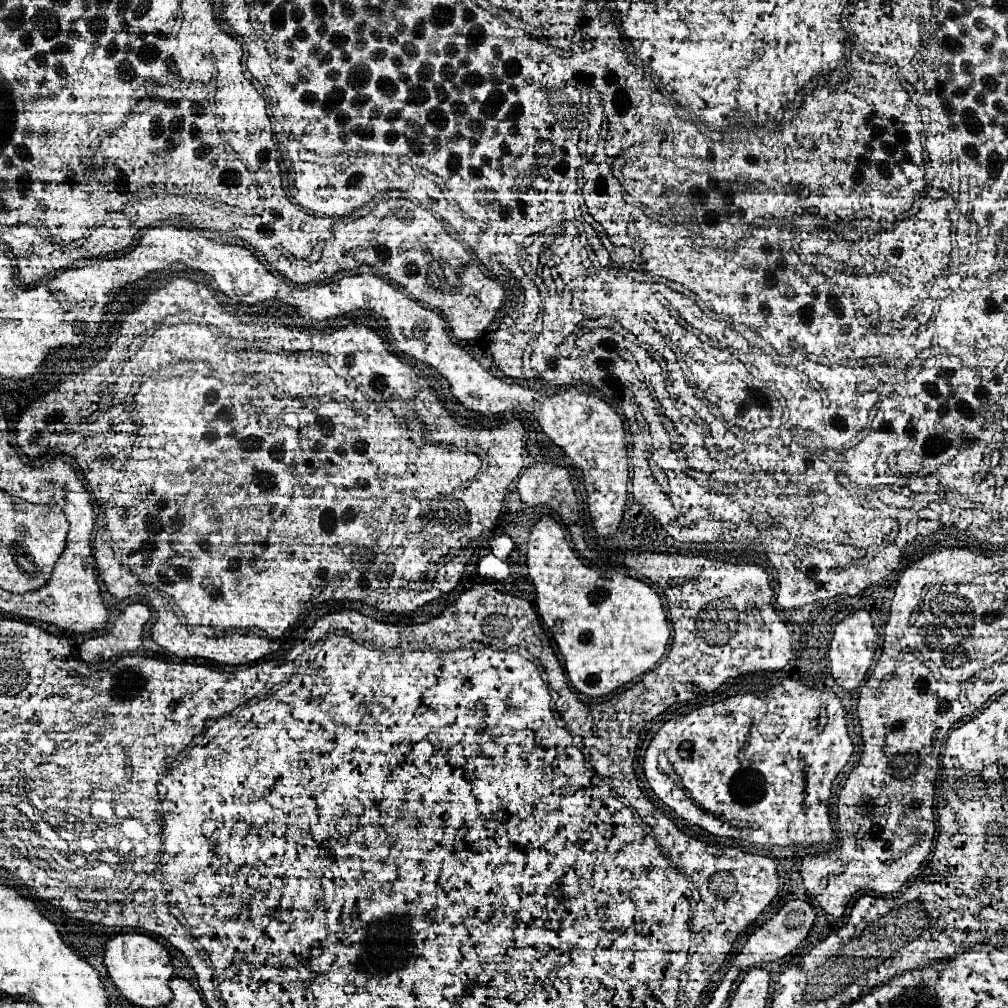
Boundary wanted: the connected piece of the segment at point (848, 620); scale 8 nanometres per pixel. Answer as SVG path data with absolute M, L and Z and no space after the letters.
M858 609L850 615L846 615L836 627L834 627L834 637L830 641L830 659L832 659L832 675L834 675L834 681L838 685L842 685L844 689L856 689L860 687L860 683L864 681L870 665L872 665L872 659L874 659L874 653L876 653L876 647L878 647L878 631L872 623L872 617L868 617L868 611L866 609Z

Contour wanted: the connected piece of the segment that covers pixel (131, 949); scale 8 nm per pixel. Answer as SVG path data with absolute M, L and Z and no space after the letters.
M118 933L106 943L104 965L112 983L128 997L142 1007L166 1007L172 999L168 981L172 979L172 963L168 949L158 943L154 937L144 933Z

